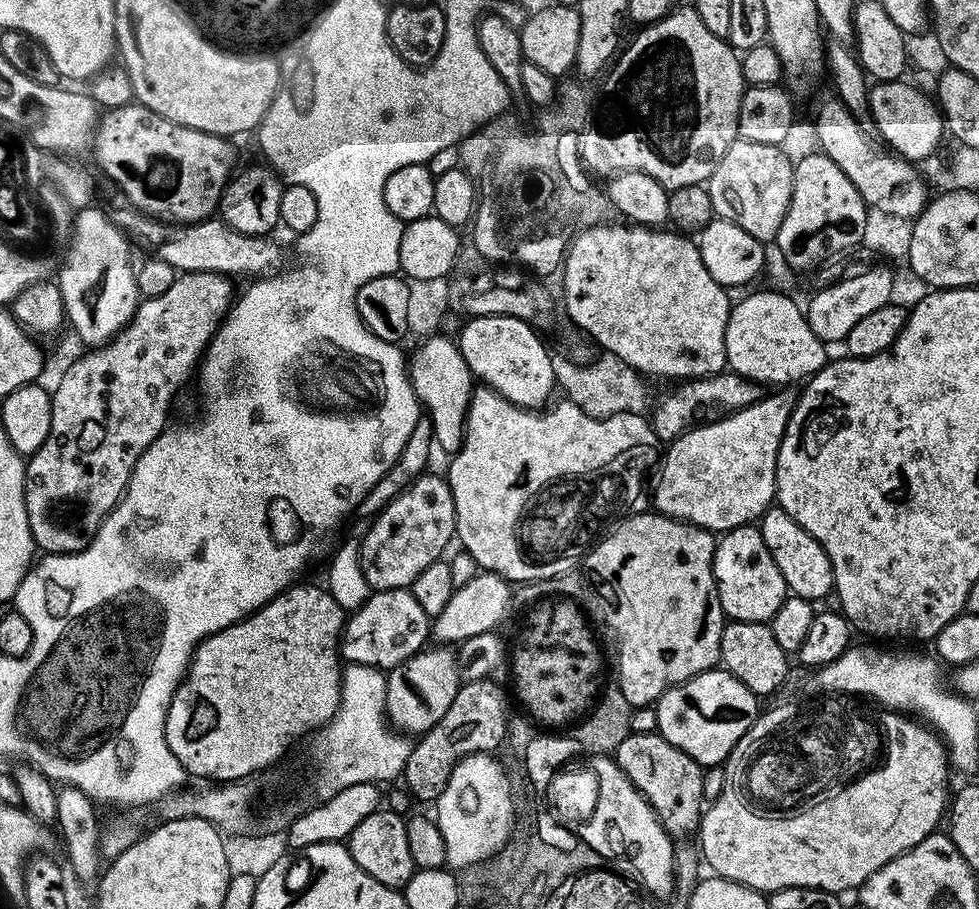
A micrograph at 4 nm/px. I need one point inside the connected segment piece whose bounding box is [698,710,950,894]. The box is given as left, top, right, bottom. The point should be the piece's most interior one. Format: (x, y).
(836, 847)

